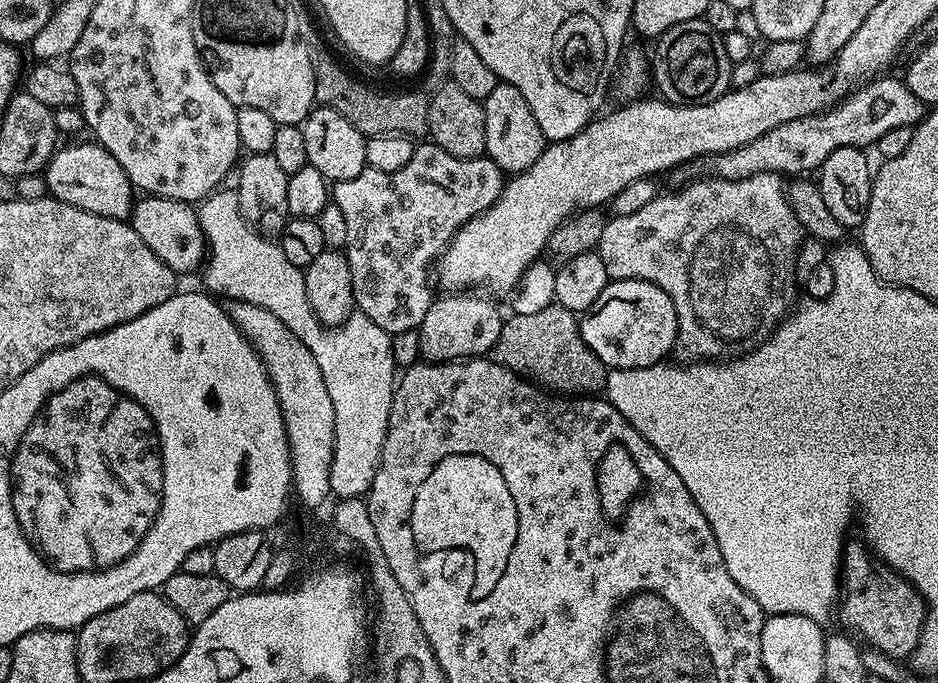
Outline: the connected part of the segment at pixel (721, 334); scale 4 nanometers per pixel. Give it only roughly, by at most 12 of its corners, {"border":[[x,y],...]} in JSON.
{"border":[[696,180],[612,216],[609,281],[735,358],[797,303],[785,181]]}

